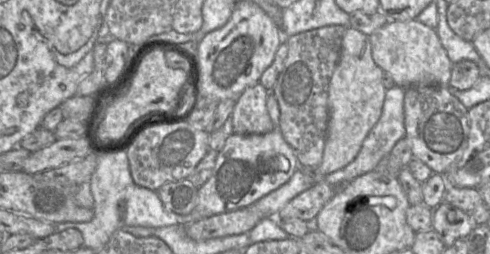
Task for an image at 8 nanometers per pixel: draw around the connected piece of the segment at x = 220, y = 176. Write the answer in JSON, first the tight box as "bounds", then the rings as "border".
{"bounds":[195,92,299,218],"border":[[[270,92],[266,107],[274,129],[266,134],[230,135],[218,152],[211,177],[198,188],[195,212],[202,218],[248,207],[263,196],[286,183],[298,170],[299,161],[284,140],[278,125],[280,110],[277,99]]]}

